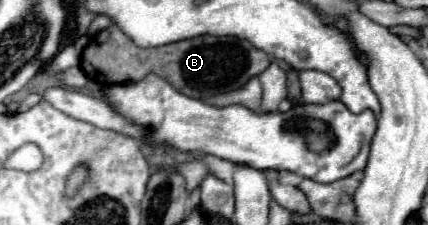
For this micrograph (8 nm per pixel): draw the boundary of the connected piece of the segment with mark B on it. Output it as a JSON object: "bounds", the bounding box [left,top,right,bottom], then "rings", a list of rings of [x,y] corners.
{"bounds":[81,26,271,100],"rings":[[[109,26],[97,32],[91,38],[89,46],[83,50],[81,58],[81,68],[85,70],[85,74],[103,86],[139,82],[147,74],[159,74],[175,90],[179,80],[179,92],[197,100],[239,90],[251,78],[259,76],[269,64],[271,60],[263,50],[257,50],[255,46],[251,46],[251,42],[235,36],[197,36],[167,46],[139,48],[117,26]]]}

